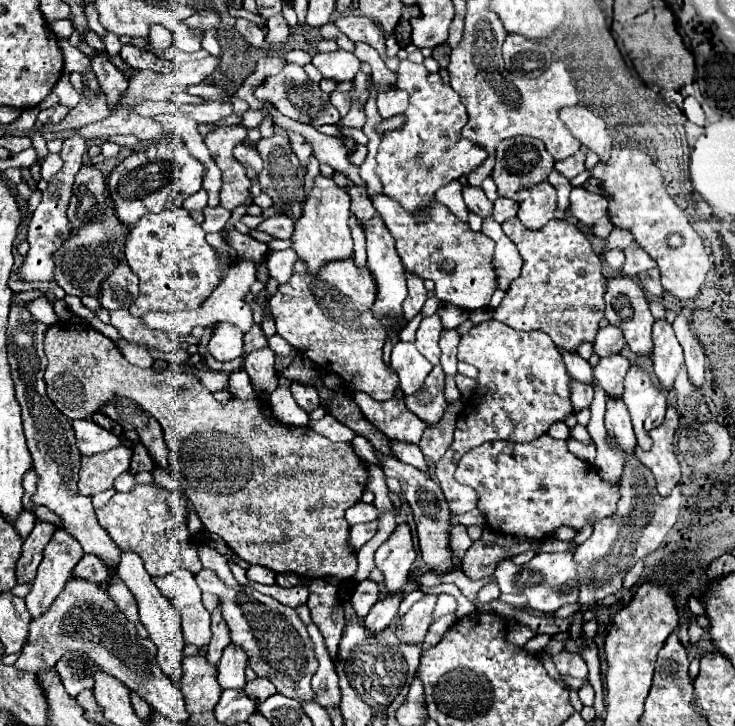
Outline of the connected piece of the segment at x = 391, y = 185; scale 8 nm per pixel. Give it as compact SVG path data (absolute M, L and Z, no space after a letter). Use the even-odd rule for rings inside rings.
M402 60L396 86L410 94L410 106L406 110L408 120L400 130L382 136L376 156L376 174L382 180L384 194L400 200L408 212L422 212L440 186L472 172L488 158L488 154L484 148L462 138L460 130L468 120L466 108L460 102L460 96L450 86L442 84L438 74L428 72L422 64Z

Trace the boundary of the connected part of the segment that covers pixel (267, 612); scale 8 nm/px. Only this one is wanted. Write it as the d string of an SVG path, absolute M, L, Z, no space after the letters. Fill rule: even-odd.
M202 568L202 572L196 574L196 584L202 592L210 592L218 598L222 616L230 628L232 644L248 654L248 666L256 676L268 678L276 690L288 698L310 700L314 696L310 690L310 678L318 668L318 658L314 654L314 642L306 632L306 624L294 608L284 606L250 586L230 588L210 568Z

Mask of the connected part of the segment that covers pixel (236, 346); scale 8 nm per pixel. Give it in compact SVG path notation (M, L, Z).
M222 322L216 326L216 330L208 342L208 352L218 362L234 360L242 354L242 336L244 334L236 326Z

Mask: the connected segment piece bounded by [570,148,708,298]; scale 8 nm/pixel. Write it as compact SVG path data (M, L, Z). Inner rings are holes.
M614 148L606 164L598 162L594 170L586 170L570 182L573 187L583 186L591 177L602 182L602 194L610 202L610 222L616 228L632 232L638 246L656 260L664 290L676 298L696 296L708 272L708 254L684 212L680 212L678 204L674 204L672 196L666 192L662 174L652 158L636 148Z

